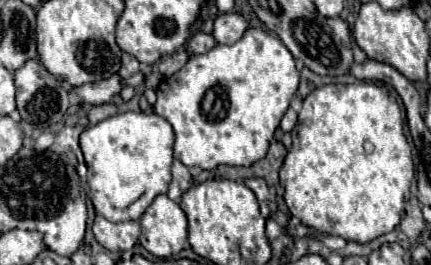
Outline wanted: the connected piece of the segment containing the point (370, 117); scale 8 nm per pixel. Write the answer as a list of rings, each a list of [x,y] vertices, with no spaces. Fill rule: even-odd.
[[[360,81],[315,88],[303,100],[299,122],[291,134],[293,146],[285,156],[279,179],[285,188],[285,204],[293,218],[323,234],[361,244],[391,232],[401,222],[405,194],[415,178],[415,168],[412,148],[403,132],[401,108],[384,85]]]

